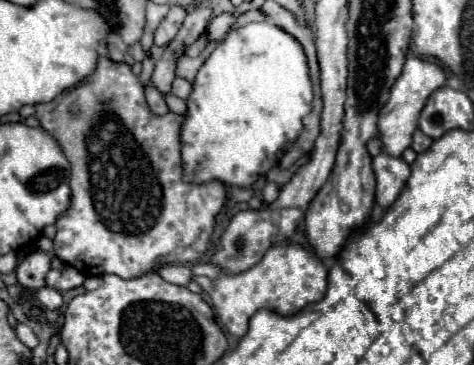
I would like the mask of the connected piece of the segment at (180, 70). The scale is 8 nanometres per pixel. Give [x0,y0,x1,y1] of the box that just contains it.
[175,40,219,82]

